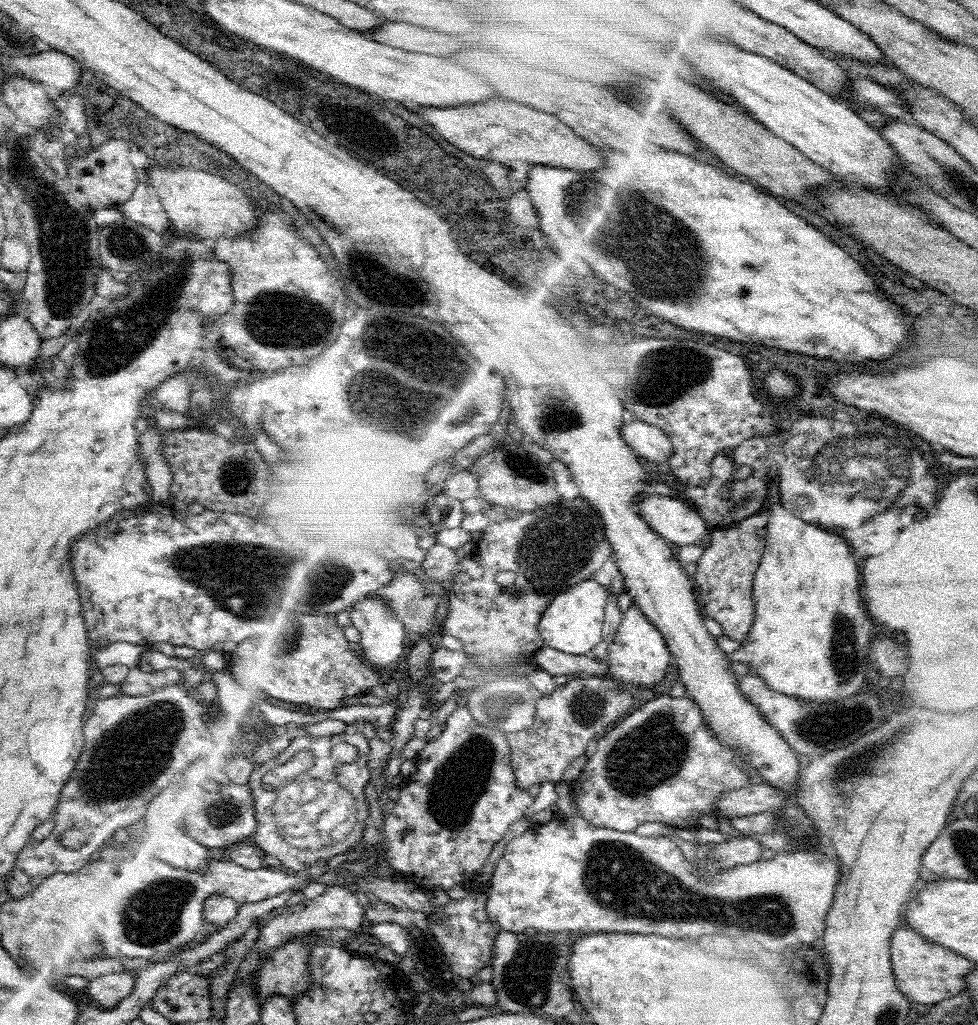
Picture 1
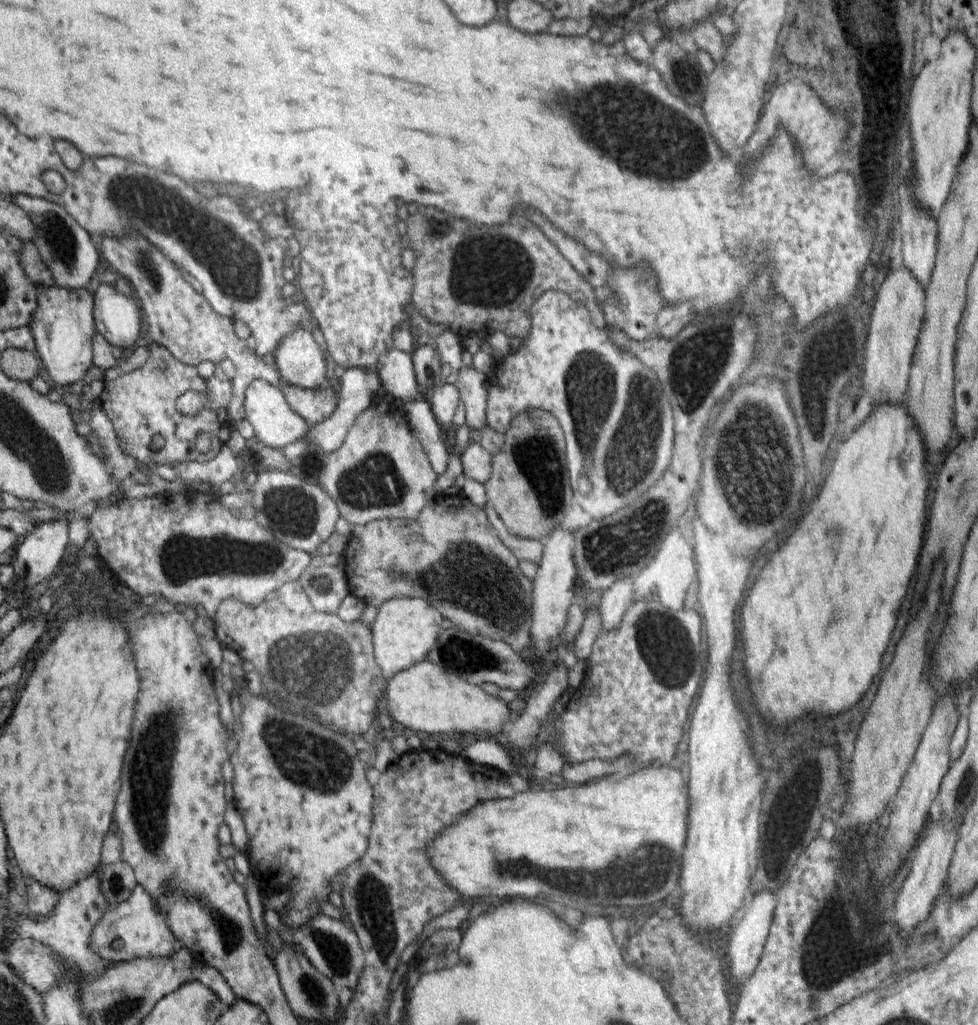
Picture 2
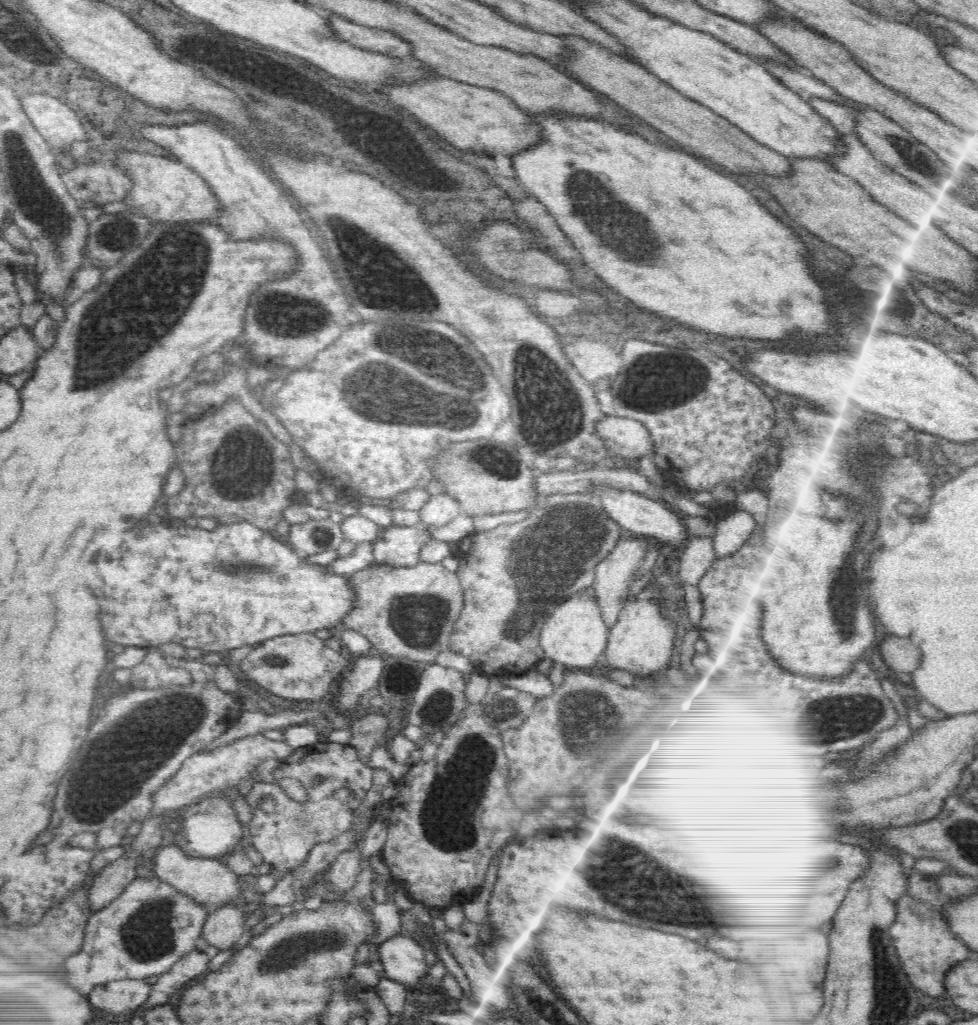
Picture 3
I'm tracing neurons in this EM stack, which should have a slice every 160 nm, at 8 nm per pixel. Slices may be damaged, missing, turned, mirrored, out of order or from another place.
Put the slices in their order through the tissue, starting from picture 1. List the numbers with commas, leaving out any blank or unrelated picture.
1, 3, 2

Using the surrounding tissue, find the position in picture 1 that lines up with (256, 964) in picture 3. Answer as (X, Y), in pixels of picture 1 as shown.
(262, 953)

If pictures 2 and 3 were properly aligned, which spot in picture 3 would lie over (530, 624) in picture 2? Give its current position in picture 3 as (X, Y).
(604, 505)

